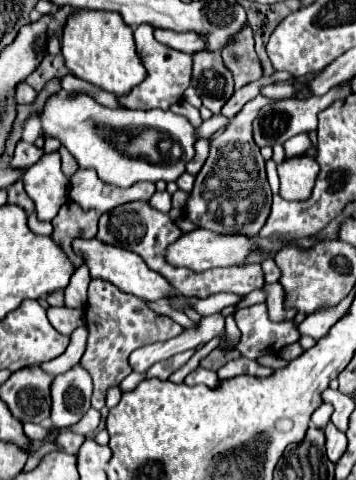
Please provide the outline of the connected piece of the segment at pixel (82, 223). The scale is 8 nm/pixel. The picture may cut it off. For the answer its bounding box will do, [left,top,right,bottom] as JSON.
[51,202,99,268]

